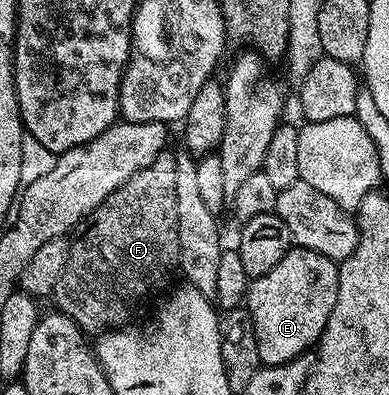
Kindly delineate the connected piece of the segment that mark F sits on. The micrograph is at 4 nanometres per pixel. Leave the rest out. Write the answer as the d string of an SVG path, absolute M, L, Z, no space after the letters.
M167 151L159 153L157 159L153 159L153 163L149 163L149 167L137 171L137 175L133 175L128 181L121 183L121 187L117 187L117 191L113 191L109 195L109 199L105 199L105 203L97 206L95 212L91 214L86 222L86 225L87 230L79 238L74 238L71 241L71 253L67 256L65 271L61 275L61 279L57 279L53 302L55 301L54 308L69 319L73 319L75 324L83 330L84 334L98 335L108 332L112 327L126 326L130 322L127 320L131 317L131 308L142 297L149 296L171 272L176 272L179 263L179 232L177 231L177 167L175 166L174 156Z

